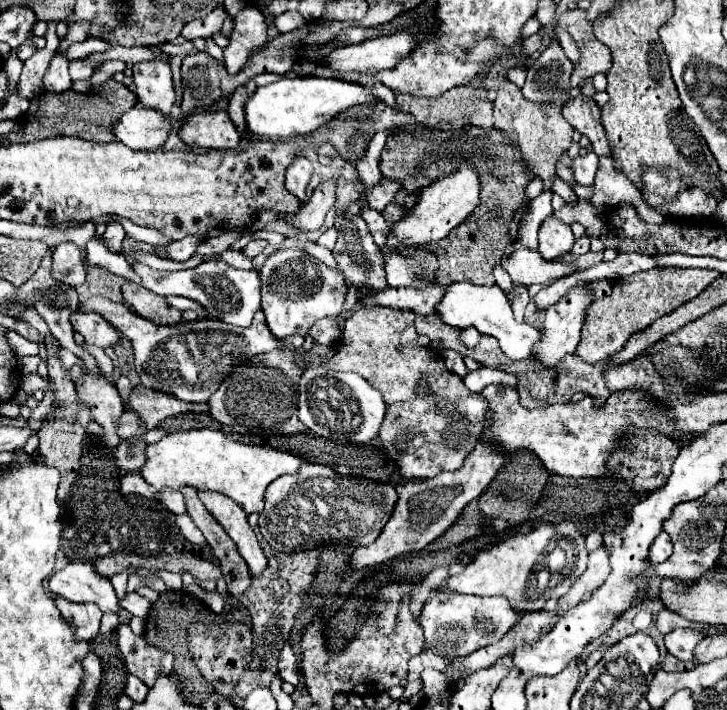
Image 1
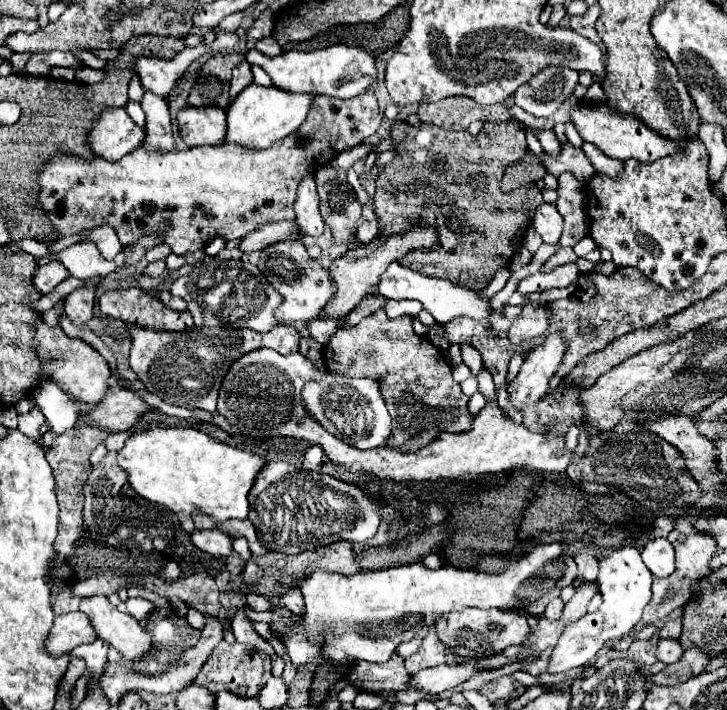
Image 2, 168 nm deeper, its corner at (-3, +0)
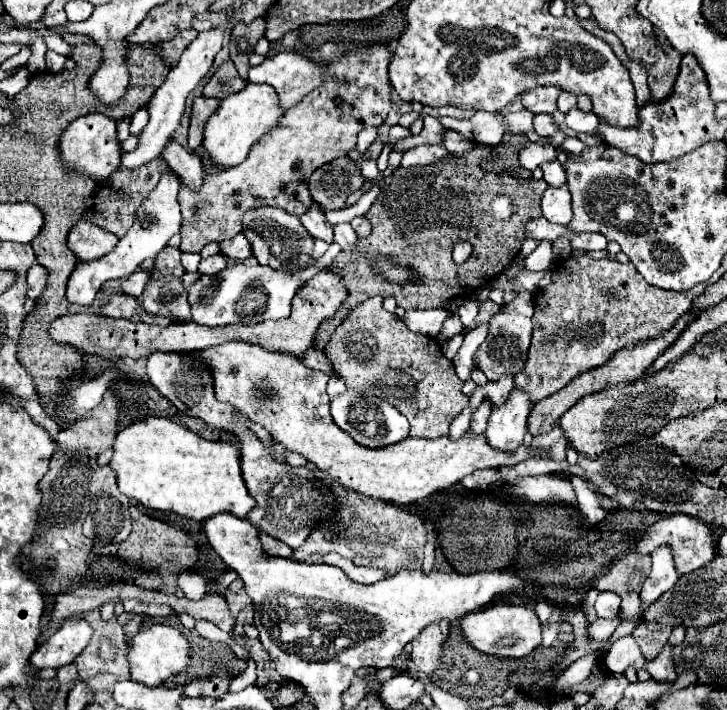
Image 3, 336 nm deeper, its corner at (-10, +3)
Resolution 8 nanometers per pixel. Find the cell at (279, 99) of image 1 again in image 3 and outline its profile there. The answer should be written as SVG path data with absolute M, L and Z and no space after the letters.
M248 84L244 90L226 96L220 102L220 108L208 118L208 122L204 126L202 148L206 150L206 154L212 162L210 172L226 170L226 168L240 164L248 156L252 144L260 136L264 136L264 132L268 132L268 128L272 128L272 124L276 124L276 120L282 114L284 114L284 110L278 106L276 92L272 92L272 88L268 88L268 84Z

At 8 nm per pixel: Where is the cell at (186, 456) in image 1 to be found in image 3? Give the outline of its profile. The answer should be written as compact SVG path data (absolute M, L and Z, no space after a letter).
M144 418L144 420L138 420L136 424L122 428L116 434L112 450L114 450L114 456L108 462L108 466L116 472L120 492L150 510L166 510L192 520L206 520L208 516L214 516L220 512L246 518L246 514L254 508L254 500L248 494L240 474L240 462L238 462L240 454L236 452L236 446L228 442L204 440L202 436L186 430L182 424L170 418Z

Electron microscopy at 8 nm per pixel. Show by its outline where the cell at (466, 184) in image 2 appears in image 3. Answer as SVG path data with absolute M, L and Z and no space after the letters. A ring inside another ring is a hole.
M478 144L464 156L454 156L430 166L398 168L384 178L382 192L366 212L372 234L360 240L356 252L340 252L328 266L328 270L338 274L346 284L348 300L344 300L342 310L318 326L312 340L314 350L324 350L330 334L348 311L372 296L394 297L404 310L440 308L446 300L468 298L468 294L500 276L518 256L526 222L542 216L540 202L548 184L543 179L512 178L508 174L482 170L480 162L496 154L492 146ZM496 196L510 196L514 204L510 220L488 216L488 206ZM458 240L470 240L474 246L464 264L452 260L452 246ZM380 256L414 270L420 278L416 284L392 285L376 268Z

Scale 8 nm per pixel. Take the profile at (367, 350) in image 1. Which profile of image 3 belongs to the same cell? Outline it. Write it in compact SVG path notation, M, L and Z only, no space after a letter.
M372 296L372 298L368 298L366 302L362 302L362 304L358 304L356 308L352 308L350 314L346 316L346 320L344 320L344 322L334 330L334 334L330 336L330 342L326 344L324 352L326 352L326 356L330 358L330 362L332 362L334 370L336 370L336 374L338 374L340 378L344 378L344 382L346 382L348 388L360 390L360 392L372 392L372 396L376 396L376 398L380 398L380 400L392 404L394 408L398 408L398 410L408 418L408 422L410 422L410 436L414 436L414 438L440 438L440 436L446 436L446 434L448 434L450 422L468 406L468 396L462 392L462 382L460 382L458 376L456 376L454 364L442 354L440 344L438 344L434 338L430 338L430 336L410 332L402 320L396 320L390 312L386 312L386 310L382 308L382 296Z

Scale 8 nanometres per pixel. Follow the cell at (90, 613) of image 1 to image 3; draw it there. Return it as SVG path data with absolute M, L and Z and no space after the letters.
M72 618L62 624L32 656L30 664L36 670L42 668L62 668L86 648L94 630L84 618Z

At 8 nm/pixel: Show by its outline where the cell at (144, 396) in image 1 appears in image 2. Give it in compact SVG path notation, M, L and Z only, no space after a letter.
M115 383L109 387L105 399L97 407L93 407L87 417L81 417L81 421L99 425L109 433L127 431L135 427L139 417L151 409L155 407L145 403L137 393Z

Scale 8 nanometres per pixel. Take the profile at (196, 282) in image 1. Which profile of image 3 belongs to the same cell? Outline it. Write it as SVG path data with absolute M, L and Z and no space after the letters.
M332 243L327 252L304 272L288 274L282 270L272 270L268 266L244 266L228 264L216 276L200 276L196 284L188 290L188 300L192 306L192 320L206 326L226 326L226 324L258 324L264 320L278 320L288 316L292 298L300 284L314 277L320 270L329 266L341 251L337 243Z

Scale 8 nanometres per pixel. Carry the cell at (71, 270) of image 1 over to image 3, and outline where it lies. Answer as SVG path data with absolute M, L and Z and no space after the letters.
M34 264L28 272L26 272L26 284L28 284L28 292L26 292L26 298L30 300L36 300L40 296L40 292L44 292L44 268L40 268L40 264Z

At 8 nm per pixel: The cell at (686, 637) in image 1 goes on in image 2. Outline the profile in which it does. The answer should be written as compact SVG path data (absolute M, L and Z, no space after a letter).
M659 639L657 645L659 645L657 647L657 659L663 661L665 665L677 663L681 659L681 655L683 655L683 647L681 647L681 643L677 639Z

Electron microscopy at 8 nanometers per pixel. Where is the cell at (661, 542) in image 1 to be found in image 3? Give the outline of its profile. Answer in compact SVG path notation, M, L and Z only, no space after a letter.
M660 546L656 552L652 552L652 570L640 592L640 608L656 602L666 590L676 584L676 580L678 574L672 564L672 550L668 546Z

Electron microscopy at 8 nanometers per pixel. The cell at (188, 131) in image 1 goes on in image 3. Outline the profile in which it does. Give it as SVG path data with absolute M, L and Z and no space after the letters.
M206 96L194 98L192 116L190 116L190 132L188 132L190 150L196 150L200 146L204 124L206 124L208 116L212 116L212 112L216 112L218 106L220 106L220 100L216 100L216 98L206 98Z

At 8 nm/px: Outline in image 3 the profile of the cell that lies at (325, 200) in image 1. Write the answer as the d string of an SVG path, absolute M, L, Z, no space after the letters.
M238 234L230 240L220 242L220 254L224 254L232 262L242 262L246 260L252 252L248 248L248 240L244 240L244 234Z

